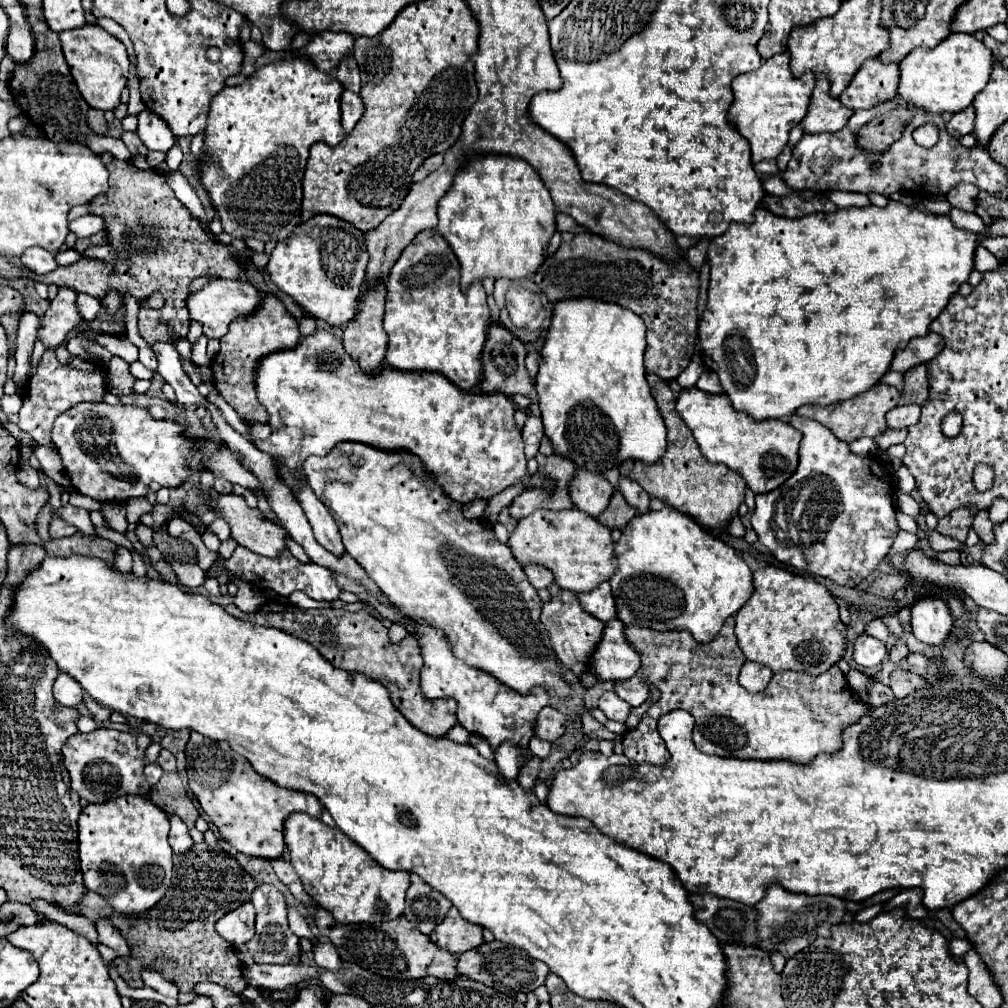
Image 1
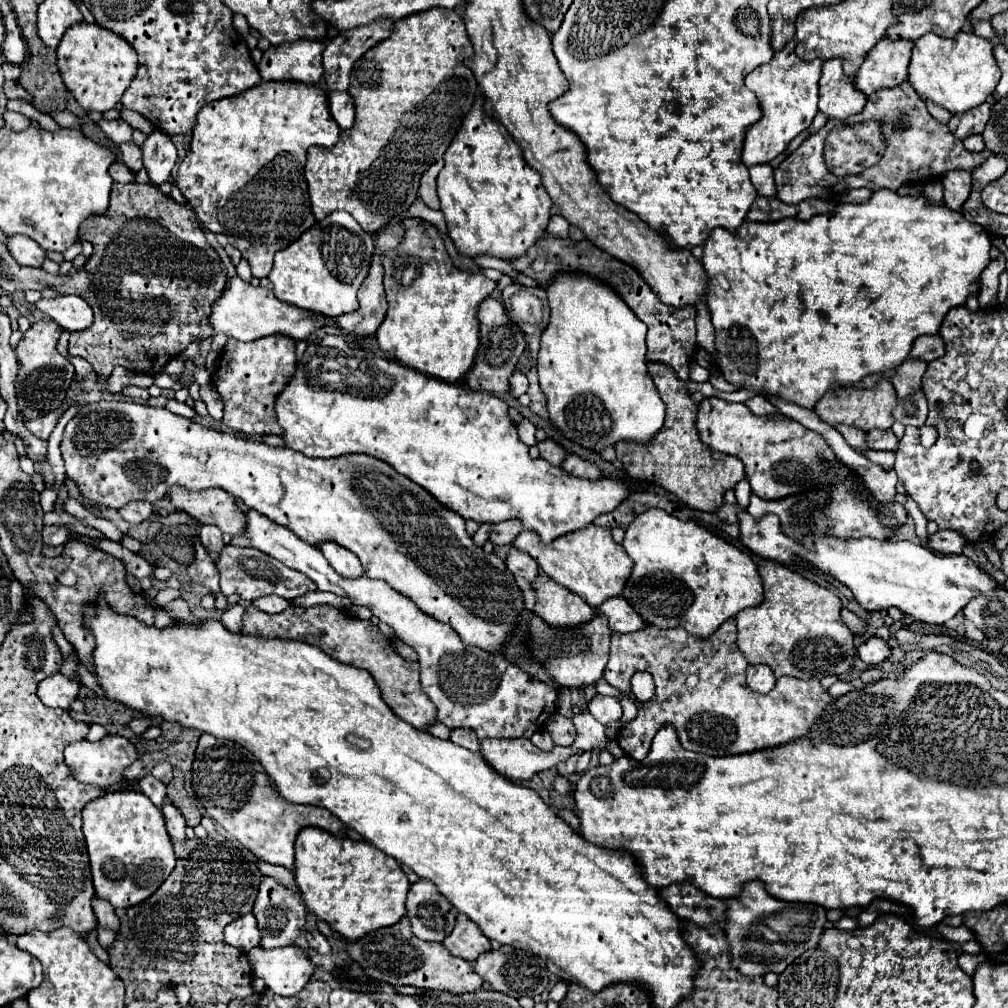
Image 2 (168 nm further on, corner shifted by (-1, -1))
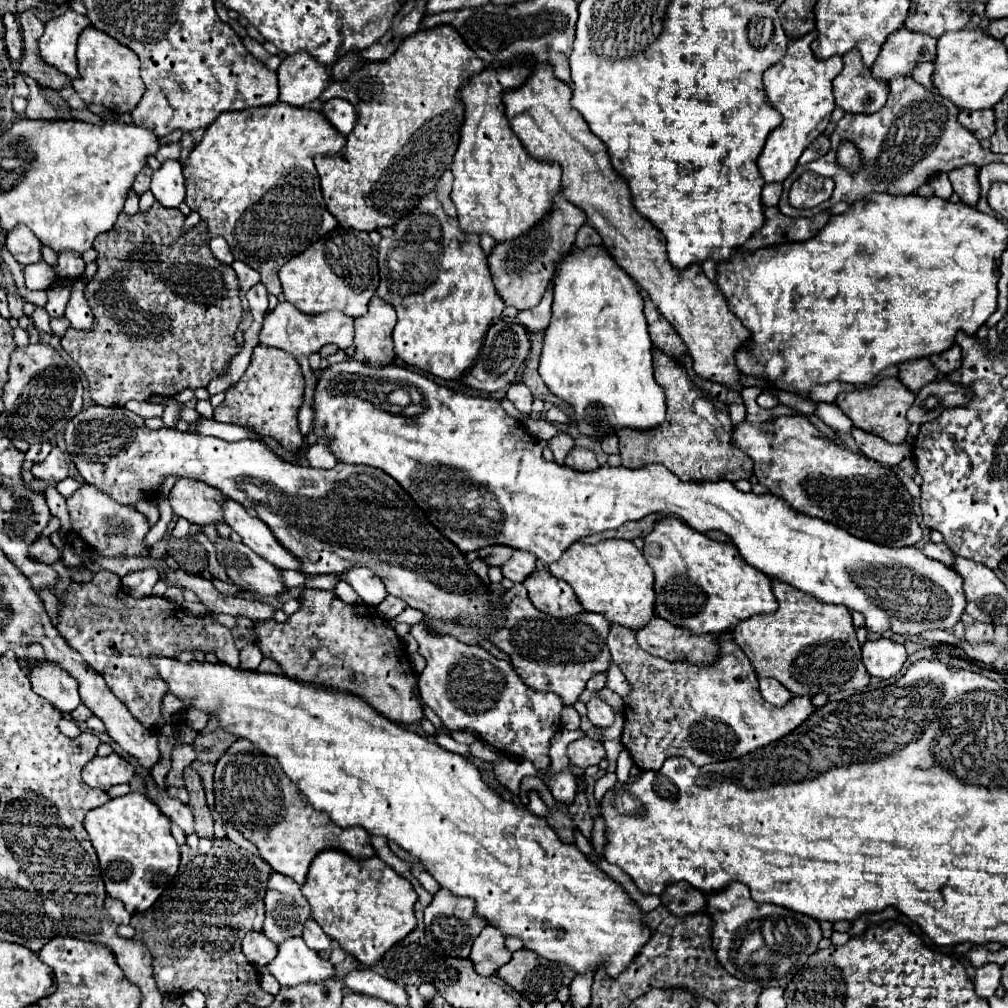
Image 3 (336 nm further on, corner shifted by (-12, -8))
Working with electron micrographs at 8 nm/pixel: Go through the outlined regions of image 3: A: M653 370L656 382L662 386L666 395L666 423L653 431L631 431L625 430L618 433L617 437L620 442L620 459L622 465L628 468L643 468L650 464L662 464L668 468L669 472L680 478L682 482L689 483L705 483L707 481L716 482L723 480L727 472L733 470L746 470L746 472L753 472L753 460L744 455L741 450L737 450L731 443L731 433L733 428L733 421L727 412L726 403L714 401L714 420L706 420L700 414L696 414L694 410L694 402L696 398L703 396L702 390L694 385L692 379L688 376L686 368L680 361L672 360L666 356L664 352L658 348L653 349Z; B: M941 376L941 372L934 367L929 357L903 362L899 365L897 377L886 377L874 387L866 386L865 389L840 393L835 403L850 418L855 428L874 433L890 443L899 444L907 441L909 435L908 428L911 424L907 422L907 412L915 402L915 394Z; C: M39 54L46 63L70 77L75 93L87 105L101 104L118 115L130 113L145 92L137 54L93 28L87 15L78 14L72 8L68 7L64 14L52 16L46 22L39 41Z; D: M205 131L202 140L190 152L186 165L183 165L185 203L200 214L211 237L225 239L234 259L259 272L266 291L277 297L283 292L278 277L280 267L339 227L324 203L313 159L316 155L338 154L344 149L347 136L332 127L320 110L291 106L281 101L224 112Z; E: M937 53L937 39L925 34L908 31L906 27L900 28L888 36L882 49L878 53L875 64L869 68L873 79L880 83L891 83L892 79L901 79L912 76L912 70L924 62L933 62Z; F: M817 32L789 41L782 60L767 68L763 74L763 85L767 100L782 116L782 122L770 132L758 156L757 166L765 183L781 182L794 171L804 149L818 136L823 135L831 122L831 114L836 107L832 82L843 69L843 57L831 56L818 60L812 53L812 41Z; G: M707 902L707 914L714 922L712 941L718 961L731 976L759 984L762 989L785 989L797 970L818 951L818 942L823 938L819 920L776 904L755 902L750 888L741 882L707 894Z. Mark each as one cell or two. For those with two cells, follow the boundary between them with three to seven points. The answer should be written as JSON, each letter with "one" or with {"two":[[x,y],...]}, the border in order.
{"A":"one","B":{"two":[[898,377],[900,382],[914,395]]},"C":{"two":[[90,25],[77,38],[76,68],[78,74],[71,79]]},"D":"one","E":"one","F":"one","G":"one"}

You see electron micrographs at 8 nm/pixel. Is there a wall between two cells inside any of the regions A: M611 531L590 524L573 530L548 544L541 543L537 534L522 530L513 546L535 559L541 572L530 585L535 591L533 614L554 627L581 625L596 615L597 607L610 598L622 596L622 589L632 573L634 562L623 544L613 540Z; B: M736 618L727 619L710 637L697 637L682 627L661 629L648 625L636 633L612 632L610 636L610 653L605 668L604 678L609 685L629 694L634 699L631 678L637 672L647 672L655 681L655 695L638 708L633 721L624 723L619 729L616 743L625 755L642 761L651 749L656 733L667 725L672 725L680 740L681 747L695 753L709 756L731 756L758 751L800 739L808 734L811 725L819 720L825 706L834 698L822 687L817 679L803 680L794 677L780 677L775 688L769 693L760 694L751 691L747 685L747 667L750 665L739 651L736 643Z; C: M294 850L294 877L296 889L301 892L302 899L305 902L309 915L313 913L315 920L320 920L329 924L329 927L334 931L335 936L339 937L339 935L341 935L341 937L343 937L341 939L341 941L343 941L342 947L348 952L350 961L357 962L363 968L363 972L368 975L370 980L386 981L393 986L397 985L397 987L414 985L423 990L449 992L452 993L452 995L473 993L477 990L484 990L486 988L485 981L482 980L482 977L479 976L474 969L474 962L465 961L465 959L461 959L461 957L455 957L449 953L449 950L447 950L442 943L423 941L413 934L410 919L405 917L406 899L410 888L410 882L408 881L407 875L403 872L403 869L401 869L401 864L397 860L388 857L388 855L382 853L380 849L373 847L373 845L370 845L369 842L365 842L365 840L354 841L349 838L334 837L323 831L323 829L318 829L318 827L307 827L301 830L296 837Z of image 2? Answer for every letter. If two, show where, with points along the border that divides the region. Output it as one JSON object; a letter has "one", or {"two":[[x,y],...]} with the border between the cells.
{"A":{"two":[[541,571],[544,571],[556,583],[562,584],[578,594],[593,609]]},"B":"one","C":{"two":[[404,917],[393,924],[368,932],[356,940],[343,941]]}}

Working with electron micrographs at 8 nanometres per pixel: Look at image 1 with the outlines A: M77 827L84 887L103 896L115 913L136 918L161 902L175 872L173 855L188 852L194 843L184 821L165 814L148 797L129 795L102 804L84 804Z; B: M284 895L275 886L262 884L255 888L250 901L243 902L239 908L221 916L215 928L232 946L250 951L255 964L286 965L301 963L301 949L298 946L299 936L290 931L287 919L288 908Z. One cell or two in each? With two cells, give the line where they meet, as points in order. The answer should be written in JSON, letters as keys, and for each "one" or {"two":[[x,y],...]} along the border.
{"A":{"two":[[169,815],[168,843],[173,854]]},"B":{"two":[[250,900],[254,908],[254,934],[244,947]]}}

